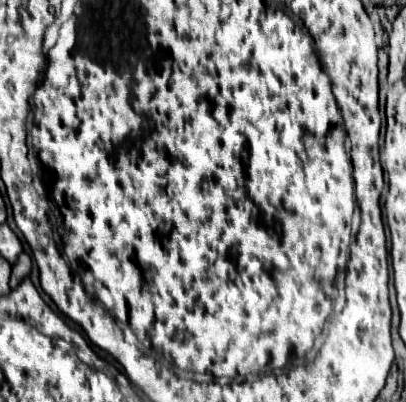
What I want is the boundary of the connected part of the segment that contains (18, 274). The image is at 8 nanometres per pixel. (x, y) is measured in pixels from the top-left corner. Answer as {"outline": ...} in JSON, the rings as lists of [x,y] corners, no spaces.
{"outline":[[[21,253],[17,261],[11,265],[11,281],[9,281],[11,289],[15,289],[21,283],[21,279],[29,275],[29,271],[31,271],[31,257],[27,253]]]}

